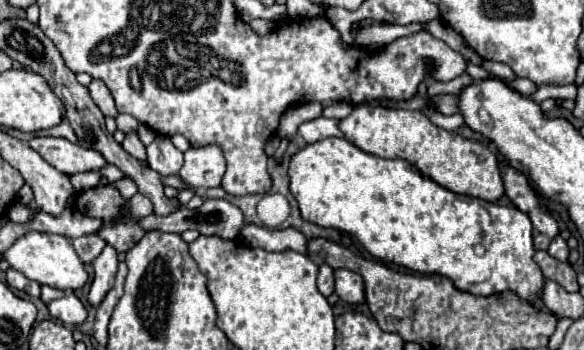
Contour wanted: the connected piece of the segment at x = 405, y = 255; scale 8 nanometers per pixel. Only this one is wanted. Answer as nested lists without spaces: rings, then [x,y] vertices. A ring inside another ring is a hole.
[[[325,138],[301,148],[289,160],[289,180],[303,220],[355,236],[371,256],[383,262],[405,266],[421,274],[447,276],[453,280],[455,288],[475,296],[513,292],[529,304],[543,296],[545,276],[533,260],[533,225],[529,216],[515,206],[455,194],[423,176],[409,162],[367,154],[347,138]]]

